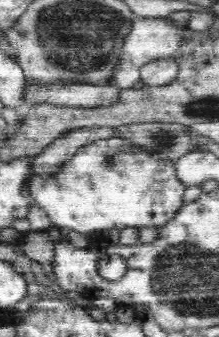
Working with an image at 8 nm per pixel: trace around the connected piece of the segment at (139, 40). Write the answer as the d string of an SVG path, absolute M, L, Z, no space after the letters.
M137 18L131 32L125 37L119 68L115 69L115 75L105 84L117 86L121 90L132 88L140 81L140 68L151 61L173 56L180 47L181 35L187 30L187 27L173 25L169 19Z

